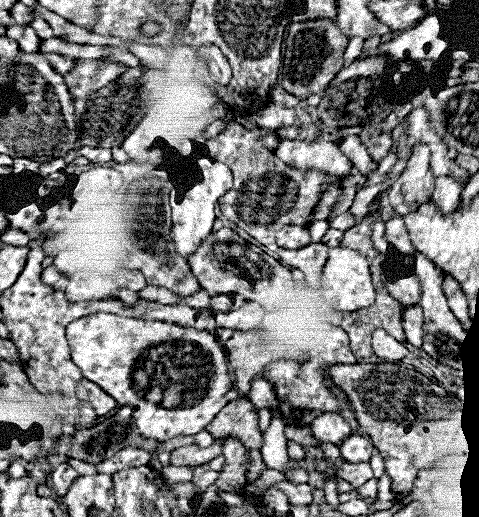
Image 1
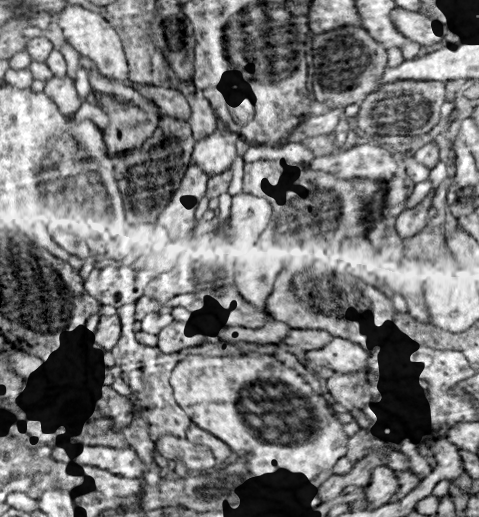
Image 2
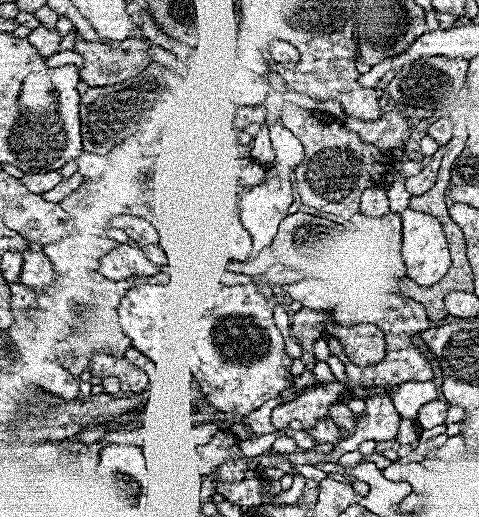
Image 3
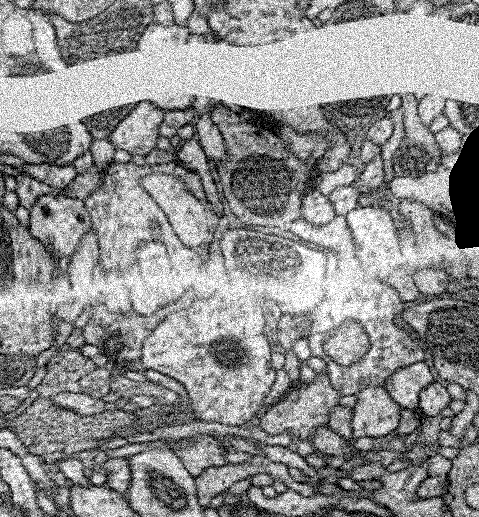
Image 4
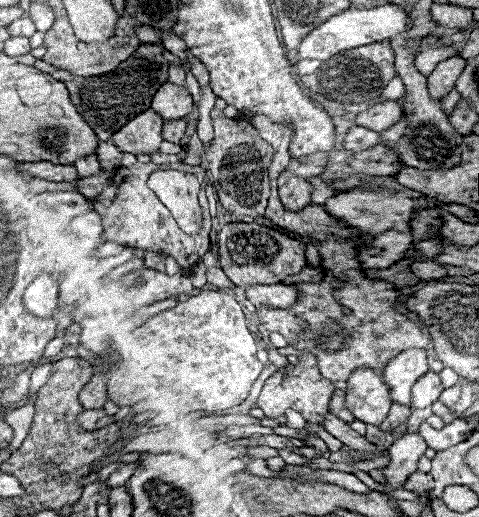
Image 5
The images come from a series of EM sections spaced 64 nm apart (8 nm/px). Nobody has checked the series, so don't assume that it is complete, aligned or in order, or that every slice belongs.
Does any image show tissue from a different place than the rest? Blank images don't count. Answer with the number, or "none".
none

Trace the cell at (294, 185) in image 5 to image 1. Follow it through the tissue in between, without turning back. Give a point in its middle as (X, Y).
(293, 237)

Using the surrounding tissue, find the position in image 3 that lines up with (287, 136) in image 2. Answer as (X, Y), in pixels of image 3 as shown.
(328, 88)

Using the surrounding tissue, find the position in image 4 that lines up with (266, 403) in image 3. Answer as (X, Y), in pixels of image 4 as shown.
(257, 413)

